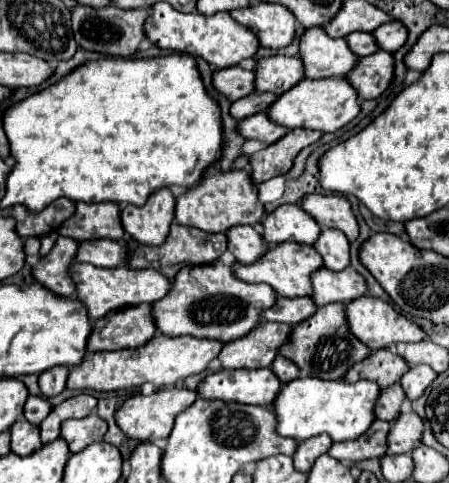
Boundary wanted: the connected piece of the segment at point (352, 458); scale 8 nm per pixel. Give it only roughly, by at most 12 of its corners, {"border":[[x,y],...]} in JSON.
{"border":[[375,421],[365,437],[333,443],[329,455],[359,463],[387,455],[389,423]]}

